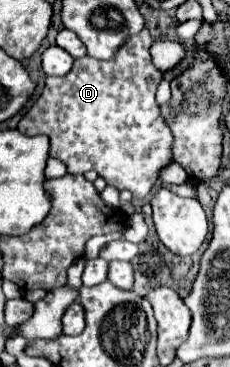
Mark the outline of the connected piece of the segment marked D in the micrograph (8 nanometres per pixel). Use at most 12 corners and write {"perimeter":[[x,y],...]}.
{"perimeter":[[150,31],[48,77],[18,123],[134,199],[172,161]]}

